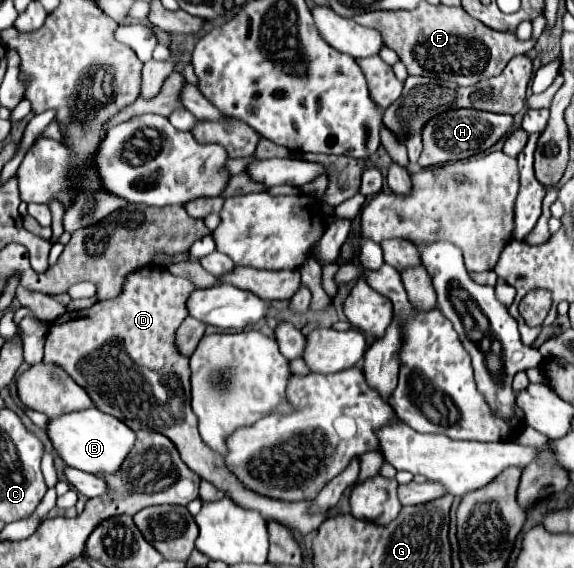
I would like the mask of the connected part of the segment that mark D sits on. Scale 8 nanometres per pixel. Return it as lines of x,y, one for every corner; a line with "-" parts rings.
158,265
140,267
140,269
126,275
122,291
120,291
118,297
98,301
96,305
92,305
90,309
84,309
84,311
70,311
70,313
66,311
64,315
60,315
50,325
44,361
56,363
62,369
66,369
66,373
70,373
70,377
82,389
86,389
86,393
94,401
96,409
100,409
102,413
118,417
132,431
144,429
144,431
156,431
156,433
166,435
176,445
182,461
194,473
198,473
202,479
212,481
218,489
226,491
226,495
232,497
244,509
258,509
266,519
274,519
274,521
278,521
278,523
282,523
290,529
300,531
302,535
306,535
310,531
316,531
320,527
320,523
326,519
326,515
322,515
322,513
318,513
316,517
310,515
308,513
308,509
310,509
308,501
302,501
302,503
274,501
274,499
262,497
258,493
252,493
244,485
238,485
236,477
232,477
230,471
226,469
224,459
220,457
220,453
212,451
202,441
202,437
198,433
198,417
194,415
194,411
190,407
188,357
182,357
178,353
178,349
174,349
174,335
176,335
176,329
180,327
180,323
188,317
186,299
190,297
192,291
194,291
194,285
190,281
186,281
184,277
172,275
168,269
162,269

